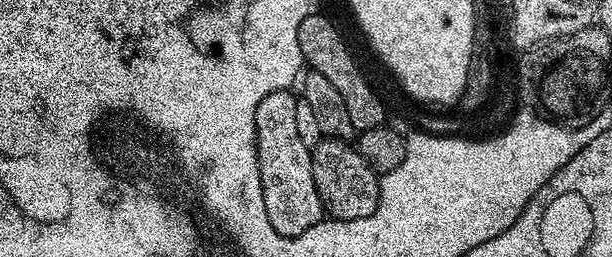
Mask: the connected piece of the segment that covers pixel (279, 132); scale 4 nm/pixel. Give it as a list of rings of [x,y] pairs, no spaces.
[[[289,90],[271,94],[259,102],[253,123],[256,132],[255,161],[261,171],[263,206],[267,208],[271,226],[280,236],[303,234],[303,230],[315,226],[323,218],[321,199],[311,174],[311,149],[303,144],[295,126],[298,101],[298,97]]]

